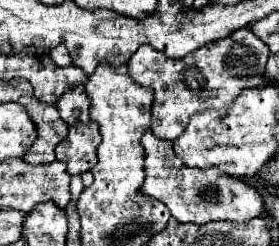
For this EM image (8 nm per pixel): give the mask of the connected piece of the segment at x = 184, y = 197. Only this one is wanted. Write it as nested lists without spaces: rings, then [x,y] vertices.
[[[151,129],[145,131],[145,135],[141,137],[141,145],[145,149],[145,183],[141,191],[165,203],[177,221],[203,225],[207,221],[229,219],[229,221],[245,223],[263,213],[261,195],[257,193],[255,187],[247,185],[245,181],[233,179],[231,175],[221,175],[217,167],[209,167],[209,169],[185,167],[181,159],[177,159],[173,151],[173,143],[157,139]]]

